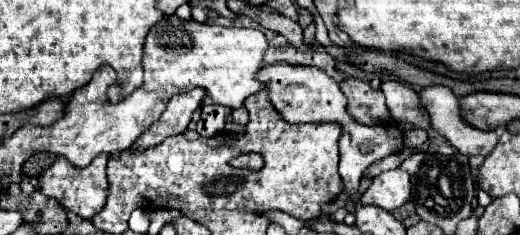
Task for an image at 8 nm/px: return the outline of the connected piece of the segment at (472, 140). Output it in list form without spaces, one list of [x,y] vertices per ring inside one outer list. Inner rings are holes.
[[[435,85],[425,87],[421,93],[421,103],[431,115],[431,127],[447,137],[447,141],[459,149],[463,155],[483,155],[499,141],[497,131],[481,131],[467,125],[459,115],[459,99],[447,87]]]

